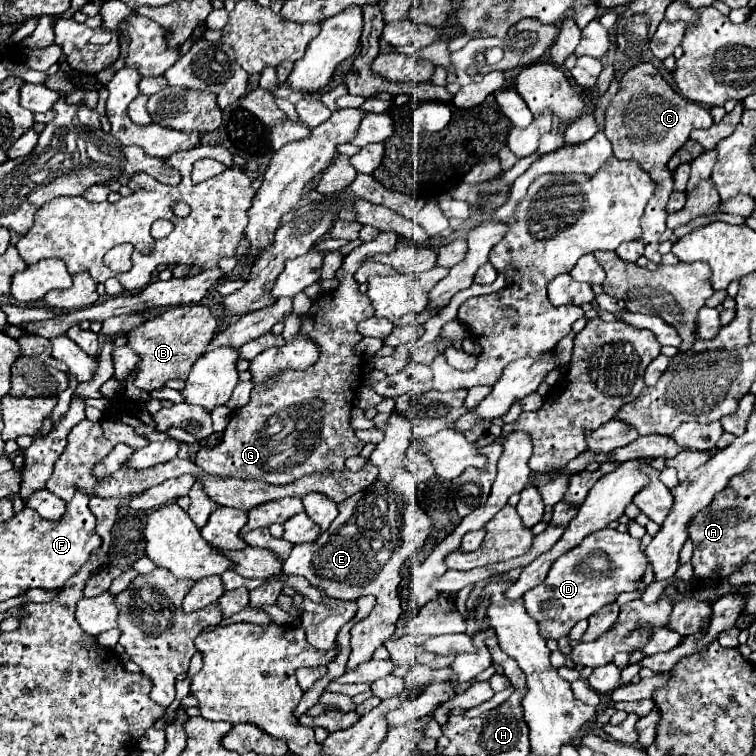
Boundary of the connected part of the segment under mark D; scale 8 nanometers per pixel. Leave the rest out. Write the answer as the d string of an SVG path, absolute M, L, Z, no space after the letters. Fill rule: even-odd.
M600 529L596 533L590 533L578 547L564 553L552 567L548 577L542 585L530 589L524 595L524 607L530 617L534 617L540 625L540 635L544 639L560 639L568 635L568 631L582 619L588 619L604 605L610 605L616 601L616 597L624 591L636 591L636 581L642 579L644 571L648 567L648 559L640 547L640 539L634 539L630 533L620 533L616 529ZM604 553L610 560L612 573L608 575L588 575L580 569L580 565L586 565L586 559L590 555Z

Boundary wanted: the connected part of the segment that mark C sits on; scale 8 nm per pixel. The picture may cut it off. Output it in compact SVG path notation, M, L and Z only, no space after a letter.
M640 63L638 67L624 73L620 79L620 89L612 97L606 109L606 127L604 135L614 147L618 159L634 159L656 183L656 193L648 199L648 205L642 215L642 241L646 245L646 257L654 263L660 263L658 237L666 231L666 203L672 193L672 173L668 171L670 157L688 141L692 129L708 129L714 121L710 111L704 105L682 99L660 75L652 63Z

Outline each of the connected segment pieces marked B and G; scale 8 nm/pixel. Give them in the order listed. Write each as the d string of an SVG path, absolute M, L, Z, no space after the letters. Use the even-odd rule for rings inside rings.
M202 303L172 307L146 325L138 325L138 329L132 329L132 333L128 333L128 345L142 357L142 361L136 365L140 369L134 381L136 387L152 391L162 387L168 379L188 379L196 357L200 357L200 353L206 349L206 345L214 337L214 331L216 319Z
M380 231L378 237L370 243L362 243L354 251L344 257L344 265L336 271L336 279L340 281L336 291L324 293L322 299L314 301L310 311L302 315L300 333L312 337L320 345L320 359L304 369L304 371L284 371L276 375L276 381L270 385L256 385L252 389L248 405L232 411L228 427L224 429L222 441L214 449L200 449L196 453L196 465L202 467L210 475L226 475L226 477L244 477L256 479L270 485L288 485L300 477L318 473L318 471L340 471L344 469L344 461L352 455L358 455L364 447L362 441L356 439L354 429L350 427L350 411L352 411L352 397L354 397L354 377L364 375L364 359L358 357L352 349L360 343L362 335L356 331L358 323L364 317L372 317L374 309L364 293L358 291L358 283L354 281L356 269L366 261L366 257L378 253L392 253L396 249L398 235Z

